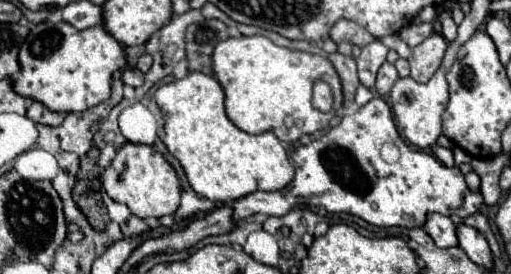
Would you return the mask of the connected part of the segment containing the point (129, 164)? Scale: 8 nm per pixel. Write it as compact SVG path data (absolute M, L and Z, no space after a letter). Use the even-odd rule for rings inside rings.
M125 143L117 149L117 155L113 163L105 169L103 173L103 187L107 195L129 207L129 211L141 219L147 217L163 217L171 215L179 207L179 179L175 169L165 161L165 157L155 151L151 145L135 145L135 143Z

